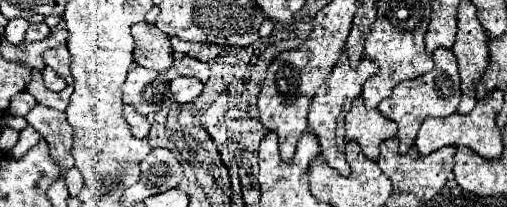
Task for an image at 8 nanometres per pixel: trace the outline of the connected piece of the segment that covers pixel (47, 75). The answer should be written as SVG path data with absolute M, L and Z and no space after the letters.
M45 67L45 69L41 71L41 75L43 75L43 81L45 81L47 89L51 89L51 91L61 91L61 89L67 85L51 67Z

